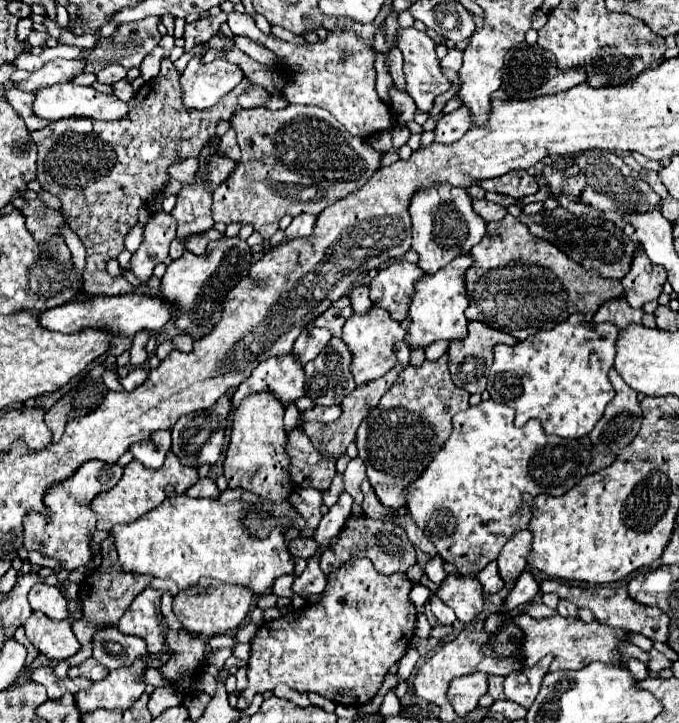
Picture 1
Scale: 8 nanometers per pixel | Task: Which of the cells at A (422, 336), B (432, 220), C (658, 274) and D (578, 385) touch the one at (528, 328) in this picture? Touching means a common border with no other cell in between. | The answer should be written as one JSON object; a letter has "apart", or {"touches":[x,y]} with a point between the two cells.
{"A":{"touches":[466,289]},"B":{"touches":[482,238]},"C":{"touches":[623,288]},"D":{"touches":[557,324]}}

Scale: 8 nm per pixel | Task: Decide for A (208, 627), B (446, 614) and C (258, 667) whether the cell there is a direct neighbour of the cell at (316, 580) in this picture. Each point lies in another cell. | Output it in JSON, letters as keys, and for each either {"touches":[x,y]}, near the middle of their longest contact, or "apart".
{"A":"apart","B":"apart","C":{"touches":[324,585]}}

